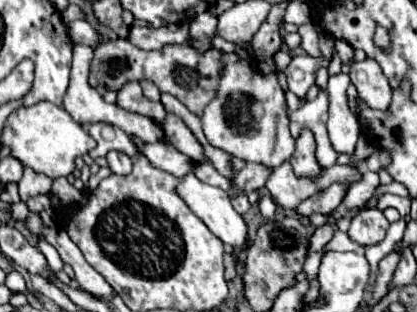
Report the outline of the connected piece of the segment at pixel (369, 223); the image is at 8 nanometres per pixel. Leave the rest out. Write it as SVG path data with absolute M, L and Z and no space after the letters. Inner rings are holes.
M365 209L351 221L347 235L351 241L359 243L361 247L369 247L385 239L387 227L389 227L389 221L379 209Z

